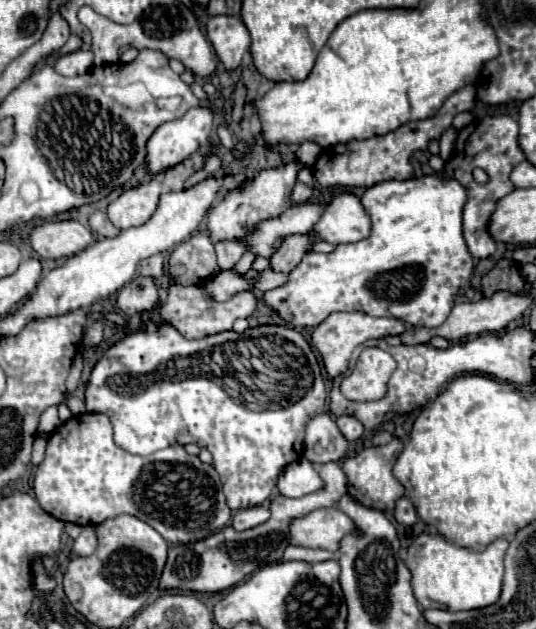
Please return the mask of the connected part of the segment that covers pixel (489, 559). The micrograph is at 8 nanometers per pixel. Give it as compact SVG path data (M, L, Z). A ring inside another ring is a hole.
M422 533L408 547L406 567L412 573L412 589L422 609L444 607L448 611L468 611L480 609L494 603L500 595L502 573L504 573L504 551L508 549L506 539L492 541L484 551L472 551L448 543L442 537L430 537ZM434 561L434 575L432 575Z

